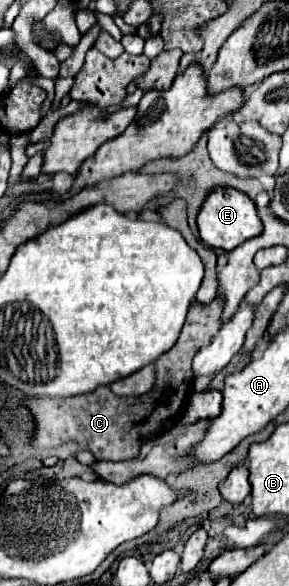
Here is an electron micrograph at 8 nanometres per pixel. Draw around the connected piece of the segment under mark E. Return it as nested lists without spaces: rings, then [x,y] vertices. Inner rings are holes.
[[[214,188],[200,208],[198,230],[200,230],[200,238],[206,246],[232,252],[242,242],[256,238],[262,230],[262,222],[256,214],[254,202],[246,194],[242,194],[234,188]]]

